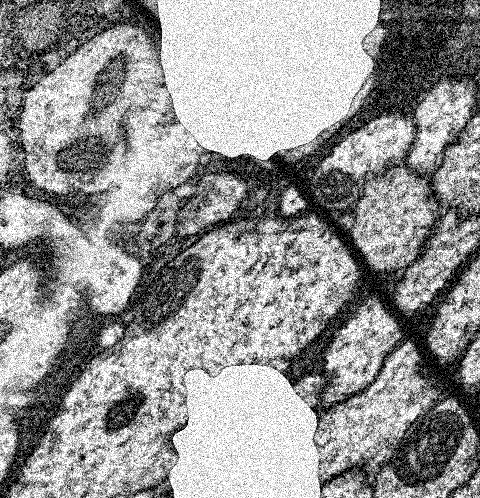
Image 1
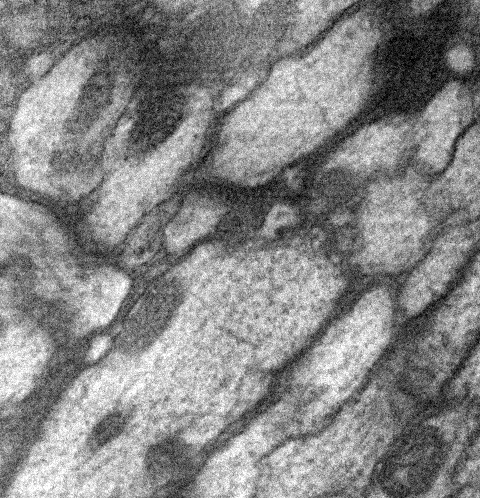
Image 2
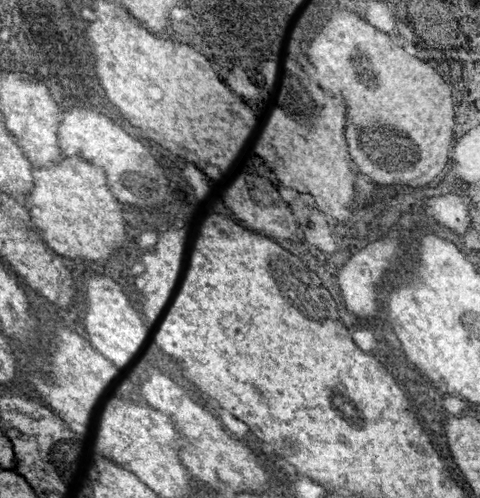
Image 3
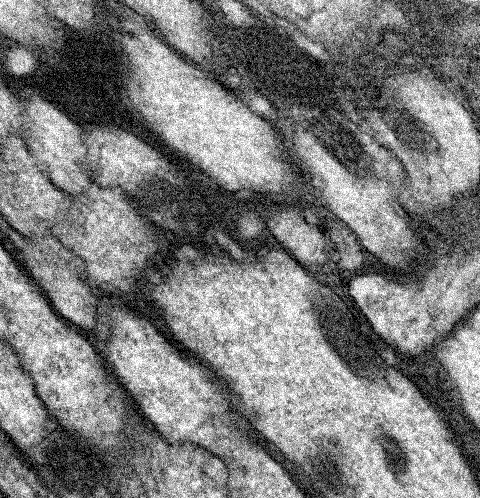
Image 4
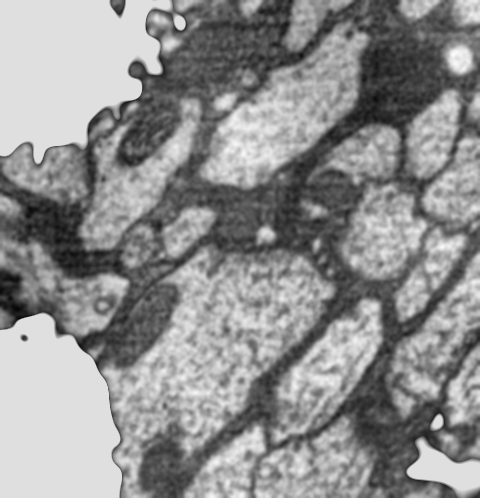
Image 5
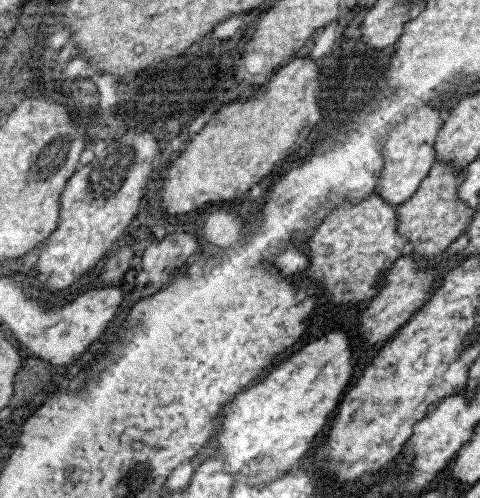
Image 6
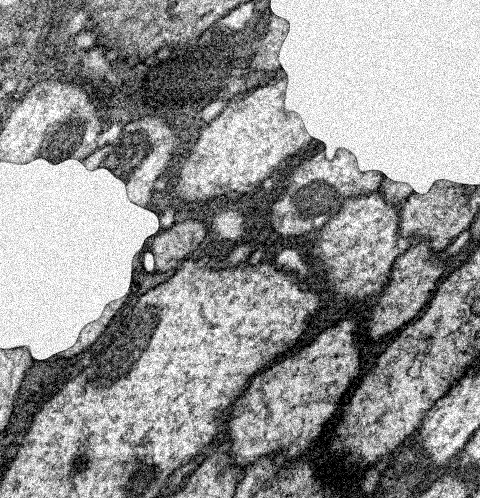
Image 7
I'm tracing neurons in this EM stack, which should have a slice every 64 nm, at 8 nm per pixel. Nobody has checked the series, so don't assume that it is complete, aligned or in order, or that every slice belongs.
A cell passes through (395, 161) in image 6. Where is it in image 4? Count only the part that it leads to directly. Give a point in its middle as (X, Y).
(55, 142)

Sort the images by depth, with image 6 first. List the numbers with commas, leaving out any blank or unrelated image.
6, 7, 4, 5, 2, 1, 3

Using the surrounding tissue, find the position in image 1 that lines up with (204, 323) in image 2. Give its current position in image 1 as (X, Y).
(214, 311)

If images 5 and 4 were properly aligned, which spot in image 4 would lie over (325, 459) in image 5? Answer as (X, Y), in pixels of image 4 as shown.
(154, 459)

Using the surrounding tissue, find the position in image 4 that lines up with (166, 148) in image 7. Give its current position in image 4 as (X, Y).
(313, 148)

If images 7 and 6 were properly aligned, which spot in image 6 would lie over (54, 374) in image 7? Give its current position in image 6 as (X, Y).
(48, 380)

